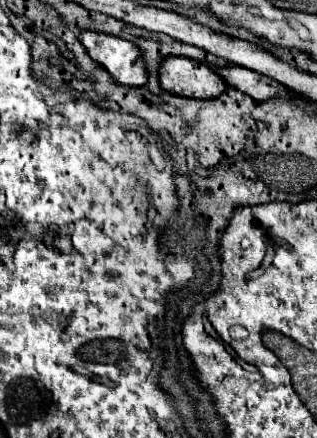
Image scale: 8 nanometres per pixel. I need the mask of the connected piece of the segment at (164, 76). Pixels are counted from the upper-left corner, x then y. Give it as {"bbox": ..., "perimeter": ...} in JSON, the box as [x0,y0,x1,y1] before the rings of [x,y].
{"bbox":[161,56,227,98],"perimeter":[[[169,56],[163,62],[161,68],[161,88],[165,88],[167,92],[179,94],[179,96],[187,96],[187,98],[217,98],[219,94],[223,94],[227,90],[227,82],[215,74],[215,70],[211,66],[207,66],[205,62],[193,60],[193,58],[177,58],[177,56]]]}

